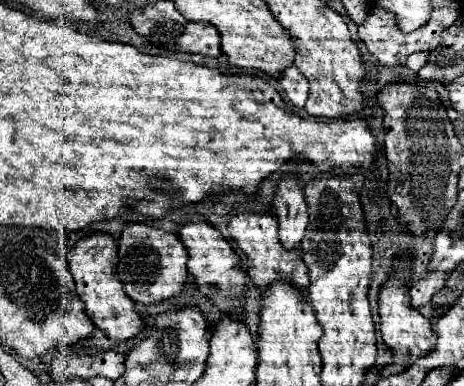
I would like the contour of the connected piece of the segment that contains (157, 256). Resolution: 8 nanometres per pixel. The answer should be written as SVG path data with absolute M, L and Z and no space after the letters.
M126 223L118 239L118 275L126 295L138 303L156 303L180 291L188 279L188 251L174 233L150 227L146 223Z

